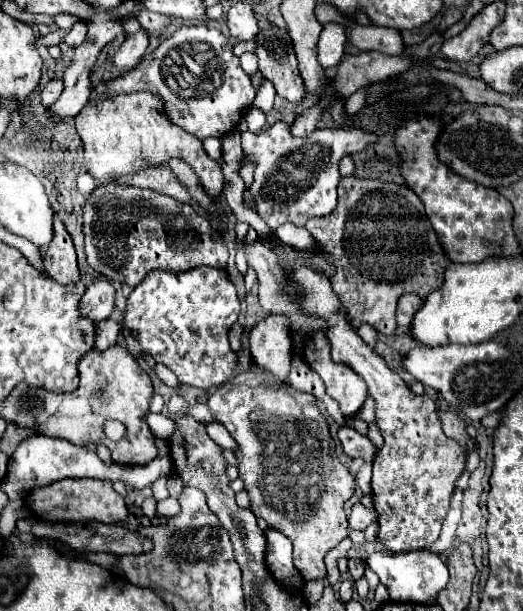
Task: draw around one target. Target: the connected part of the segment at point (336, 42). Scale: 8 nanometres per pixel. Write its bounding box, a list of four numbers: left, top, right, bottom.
[316,23,346,69]

